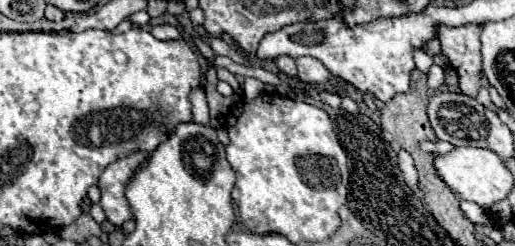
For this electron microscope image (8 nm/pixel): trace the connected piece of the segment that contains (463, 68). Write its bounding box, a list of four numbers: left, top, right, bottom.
[439,24,489,98]

